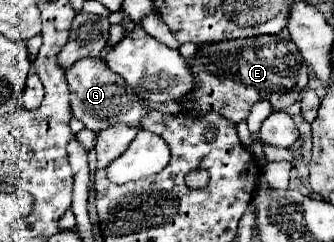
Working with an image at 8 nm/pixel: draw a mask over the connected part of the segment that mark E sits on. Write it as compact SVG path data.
M258 35L246 39L222 39L218 43L206 43L198 47L198 53L186 59L186 65L194 77L194 87L188 95L190 115L216 111L232 125L244 121L256 101L270 101L272 111L286 111L298 101L300 93L308 85L306 61L298 53L292 39L278 35Z

